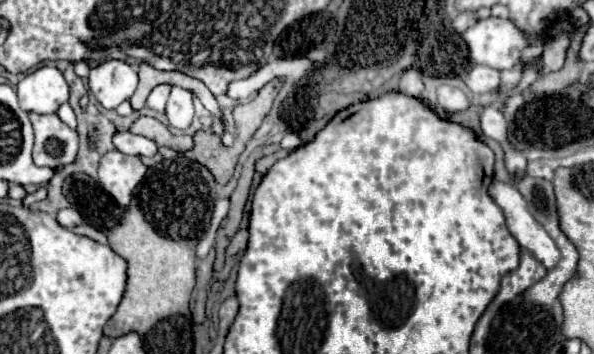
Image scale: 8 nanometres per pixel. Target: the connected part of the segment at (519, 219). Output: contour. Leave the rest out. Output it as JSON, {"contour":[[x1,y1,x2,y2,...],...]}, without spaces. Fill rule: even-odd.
{"contour":[[501,181,491,183,489,195,503,209,507,219,507,229,519,241,521,249,529,251,547,271,551,271,559,263,561,251,555,245,555,241,547,235,547,231,527,211,527,203,523,195,515,187]]}

